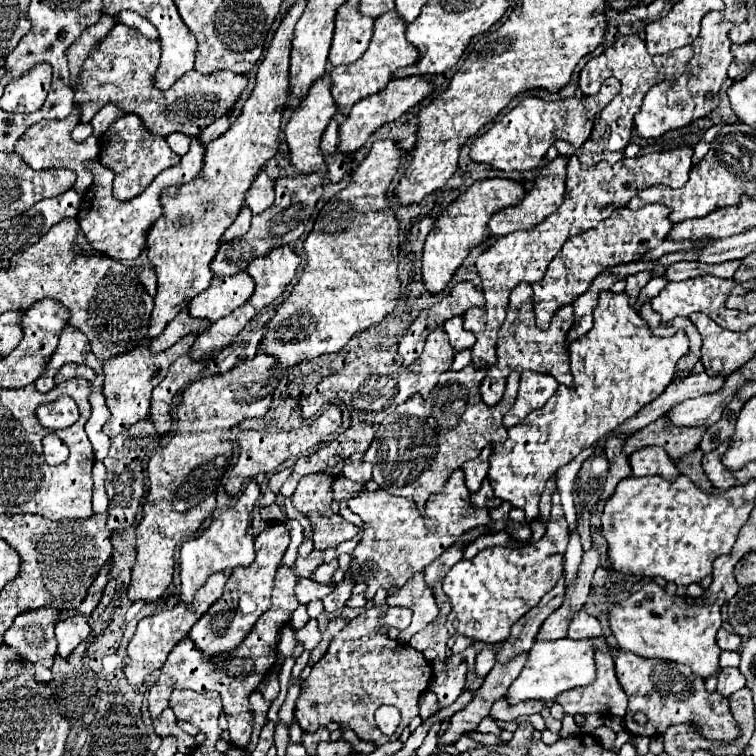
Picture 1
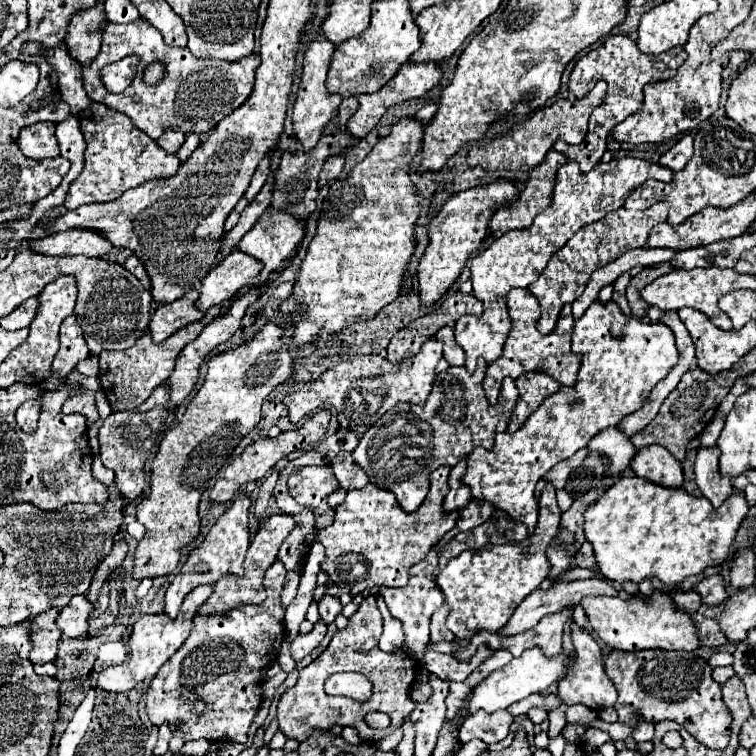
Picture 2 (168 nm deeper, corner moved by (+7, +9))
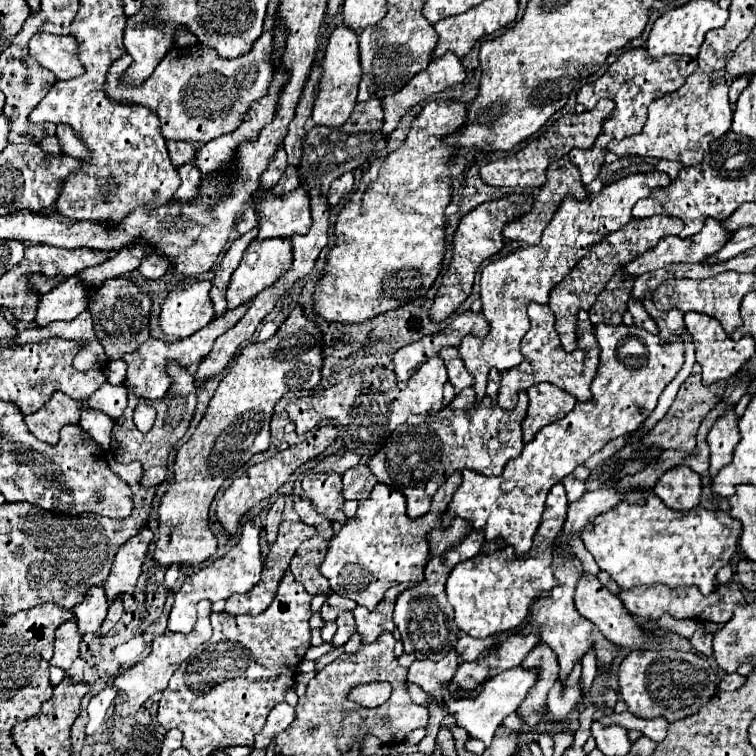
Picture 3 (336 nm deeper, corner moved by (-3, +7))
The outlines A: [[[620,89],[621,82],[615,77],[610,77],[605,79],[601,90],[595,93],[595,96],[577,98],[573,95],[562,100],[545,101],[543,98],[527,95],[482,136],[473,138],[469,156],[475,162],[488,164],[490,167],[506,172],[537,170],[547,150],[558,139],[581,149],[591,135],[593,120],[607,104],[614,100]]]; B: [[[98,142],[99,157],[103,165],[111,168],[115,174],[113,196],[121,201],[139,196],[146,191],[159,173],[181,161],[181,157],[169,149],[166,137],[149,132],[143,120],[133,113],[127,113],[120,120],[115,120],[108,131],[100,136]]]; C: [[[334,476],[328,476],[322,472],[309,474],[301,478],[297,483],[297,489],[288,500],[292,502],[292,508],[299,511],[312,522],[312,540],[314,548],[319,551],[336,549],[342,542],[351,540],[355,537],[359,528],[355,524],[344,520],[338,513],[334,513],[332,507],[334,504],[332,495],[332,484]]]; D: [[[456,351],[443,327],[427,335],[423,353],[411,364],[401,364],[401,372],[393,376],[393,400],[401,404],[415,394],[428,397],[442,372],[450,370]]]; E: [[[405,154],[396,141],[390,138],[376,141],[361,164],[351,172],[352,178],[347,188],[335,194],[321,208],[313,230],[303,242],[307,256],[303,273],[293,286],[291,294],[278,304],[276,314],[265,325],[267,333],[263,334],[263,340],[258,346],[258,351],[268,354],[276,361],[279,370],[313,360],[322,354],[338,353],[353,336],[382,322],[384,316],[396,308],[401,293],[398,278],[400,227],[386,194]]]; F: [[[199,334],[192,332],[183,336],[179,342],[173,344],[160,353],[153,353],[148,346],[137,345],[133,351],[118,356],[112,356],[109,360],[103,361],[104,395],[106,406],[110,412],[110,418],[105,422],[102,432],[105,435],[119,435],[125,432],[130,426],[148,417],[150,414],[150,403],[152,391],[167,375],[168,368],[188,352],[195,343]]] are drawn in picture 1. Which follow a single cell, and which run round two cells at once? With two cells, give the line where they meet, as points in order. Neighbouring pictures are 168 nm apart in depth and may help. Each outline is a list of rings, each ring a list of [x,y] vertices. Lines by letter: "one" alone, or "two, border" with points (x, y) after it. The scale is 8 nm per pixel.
A: one
B: one
C: one
D: one
E: one
F: one

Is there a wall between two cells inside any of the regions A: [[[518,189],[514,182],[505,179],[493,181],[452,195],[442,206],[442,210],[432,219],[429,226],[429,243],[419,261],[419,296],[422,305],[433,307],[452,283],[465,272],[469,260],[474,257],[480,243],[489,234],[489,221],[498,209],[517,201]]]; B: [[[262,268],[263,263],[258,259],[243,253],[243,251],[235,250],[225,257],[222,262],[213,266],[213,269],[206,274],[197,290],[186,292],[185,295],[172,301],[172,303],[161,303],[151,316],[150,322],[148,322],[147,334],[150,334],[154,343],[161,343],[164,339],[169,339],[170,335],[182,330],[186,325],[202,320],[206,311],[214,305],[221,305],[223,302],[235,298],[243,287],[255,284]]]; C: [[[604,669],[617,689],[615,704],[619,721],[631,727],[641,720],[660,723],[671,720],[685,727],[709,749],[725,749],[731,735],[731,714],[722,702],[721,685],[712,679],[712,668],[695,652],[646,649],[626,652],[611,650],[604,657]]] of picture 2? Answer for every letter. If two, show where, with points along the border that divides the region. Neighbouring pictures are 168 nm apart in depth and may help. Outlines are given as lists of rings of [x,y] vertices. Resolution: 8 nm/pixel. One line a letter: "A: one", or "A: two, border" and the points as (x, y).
A: one
B: two, border (198, 289), (196, 306), (204, 314)
C: one

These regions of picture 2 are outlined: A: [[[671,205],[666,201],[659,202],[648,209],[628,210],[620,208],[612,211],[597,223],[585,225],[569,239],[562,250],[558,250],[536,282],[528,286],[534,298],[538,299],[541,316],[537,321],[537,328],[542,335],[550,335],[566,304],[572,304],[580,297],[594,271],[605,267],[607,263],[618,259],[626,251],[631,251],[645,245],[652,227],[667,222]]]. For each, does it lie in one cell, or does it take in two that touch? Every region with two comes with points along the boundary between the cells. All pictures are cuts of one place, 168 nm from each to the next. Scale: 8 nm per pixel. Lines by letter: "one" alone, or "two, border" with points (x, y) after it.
A: one

